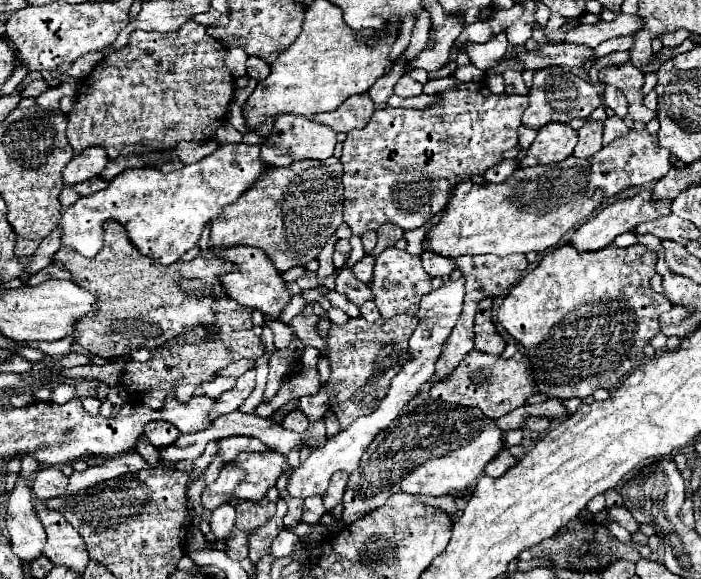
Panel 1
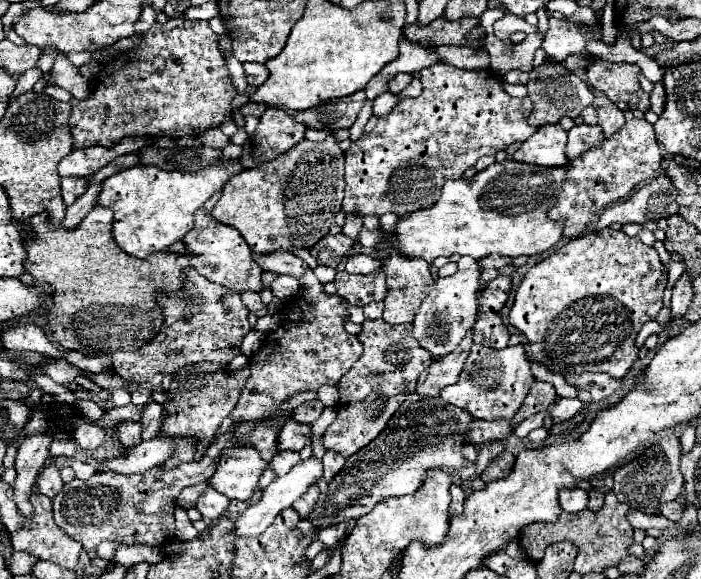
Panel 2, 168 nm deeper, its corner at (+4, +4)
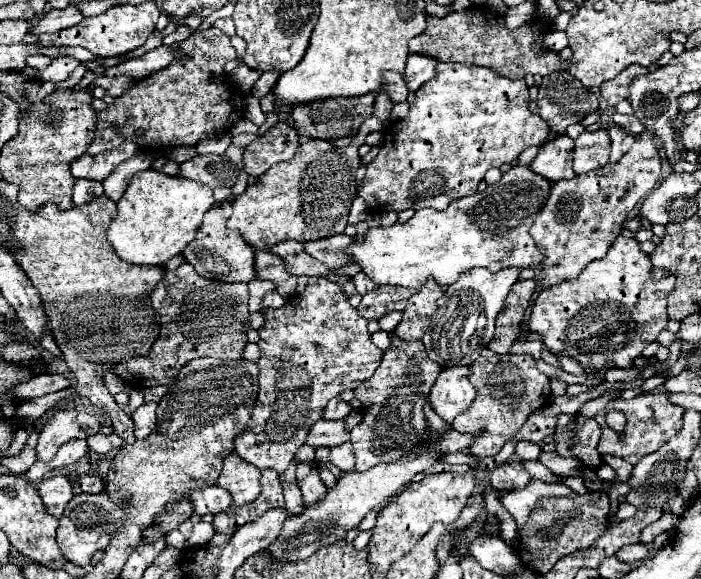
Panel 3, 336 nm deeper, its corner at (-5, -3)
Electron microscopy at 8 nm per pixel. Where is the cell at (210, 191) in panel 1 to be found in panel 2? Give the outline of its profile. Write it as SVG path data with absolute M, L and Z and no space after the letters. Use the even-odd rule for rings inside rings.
M240 158L234 162L218 160L198 172L170 172L156 166L132 166L102 182L96 206L110 208L114 212L116 244L134 258L148 258L152 252L168 250L174 242L182 240L192 228L194 212L242 170Z

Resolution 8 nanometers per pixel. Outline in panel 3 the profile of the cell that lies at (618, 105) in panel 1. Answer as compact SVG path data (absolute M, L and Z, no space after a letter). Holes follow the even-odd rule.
M609 123L609 135L611 135L611 163L617 163L629 149L631 143L635 141L635 137L631 137L627 131L619 129L617 125Z

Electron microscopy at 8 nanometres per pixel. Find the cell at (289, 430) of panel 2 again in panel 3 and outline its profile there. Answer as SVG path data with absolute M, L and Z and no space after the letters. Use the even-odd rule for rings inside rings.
M319 419L307 435L307 443L313 447L337 447L341 443L349 441L349 431L345 429L345 421L329 421L329 419Z

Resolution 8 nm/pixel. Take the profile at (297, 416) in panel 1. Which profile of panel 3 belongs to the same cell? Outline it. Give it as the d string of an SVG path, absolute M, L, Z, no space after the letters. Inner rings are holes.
M331 399L327 405L327 411L323 413L323 419L345 419L351 413L351 403L341 401L341 399Z

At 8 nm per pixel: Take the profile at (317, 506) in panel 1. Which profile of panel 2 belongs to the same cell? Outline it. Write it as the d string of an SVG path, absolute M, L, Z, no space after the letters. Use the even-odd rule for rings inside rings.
M314 484L314 486L308 488L308 492L306 492L302 498L298 498L298 500L292 504L292 508L300 514L300 518L308 518L308 514L314 510L314 504L318 502L318 496L320 496L320 490L318 490L318 486Z

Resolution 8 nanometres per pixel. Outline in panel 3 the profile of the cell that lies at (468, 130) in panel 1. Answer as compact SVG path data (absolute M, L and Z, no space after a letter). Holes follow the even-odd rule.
M439 63L435 79L417 89L417 101L411 105L407 119L395 121L385 131L385 141L377 157L369 163L359 195L375 211L403 209L445 209L451 201L477 191L487 169L517 161L523 149L543 145L549 135L547 123L529 111L529 93L523 79L507 79L487 67L461 63Z

